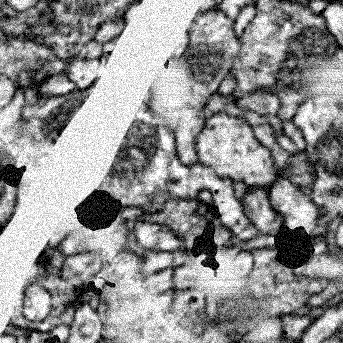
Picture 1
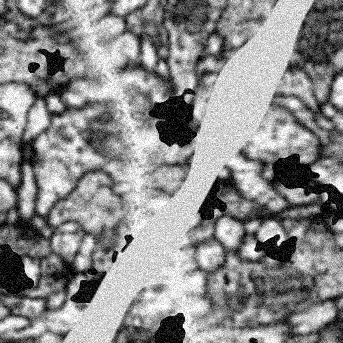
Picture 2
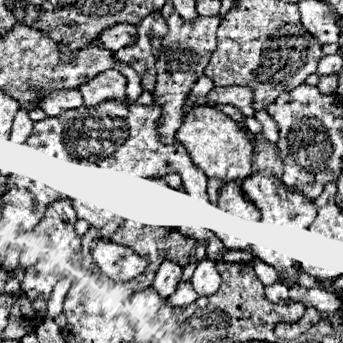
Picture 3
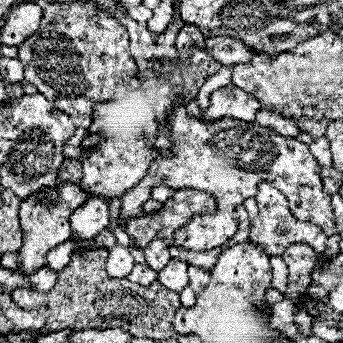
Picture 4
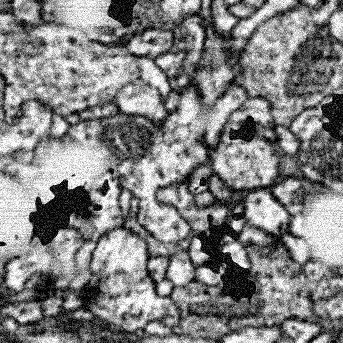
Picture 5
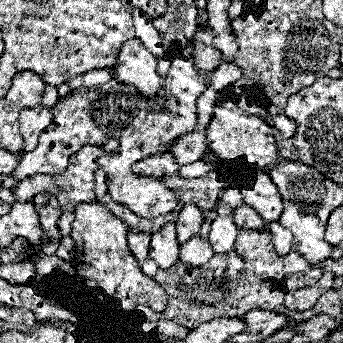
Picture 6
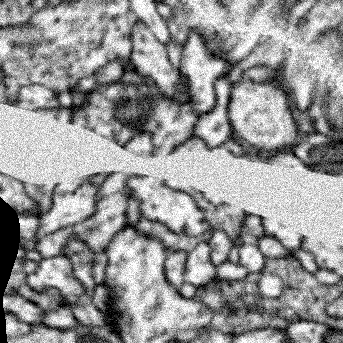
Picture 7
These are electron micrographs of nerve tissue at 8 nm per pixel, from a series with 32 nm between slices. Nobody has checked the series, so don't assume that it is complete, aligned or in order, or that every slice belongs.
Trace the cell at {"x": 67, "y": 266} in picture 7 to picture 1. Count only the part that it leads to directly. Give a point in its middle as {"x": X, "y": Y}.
{"x": 37, "y": 303}

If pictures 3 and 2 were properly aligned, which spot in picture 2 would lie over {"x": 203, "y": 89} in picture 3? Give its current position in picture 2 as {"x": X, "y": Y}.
{"x": 213, "y": 50}

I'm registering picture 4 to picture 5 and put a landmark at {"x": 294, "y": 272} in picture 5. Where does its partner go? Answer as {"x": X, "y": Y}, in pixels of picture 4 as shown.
{"x": 65, "y": 280}

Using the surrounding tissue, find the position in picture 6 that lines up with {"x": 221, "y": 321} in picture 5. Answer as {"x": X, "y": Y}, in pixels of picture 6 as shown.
{"x": 199, "y": 310}

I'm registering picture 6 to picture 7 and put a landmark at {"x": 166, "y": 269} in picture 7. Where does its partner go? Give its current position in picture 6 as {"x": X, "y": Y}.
{"x": 130, "y": 241}

